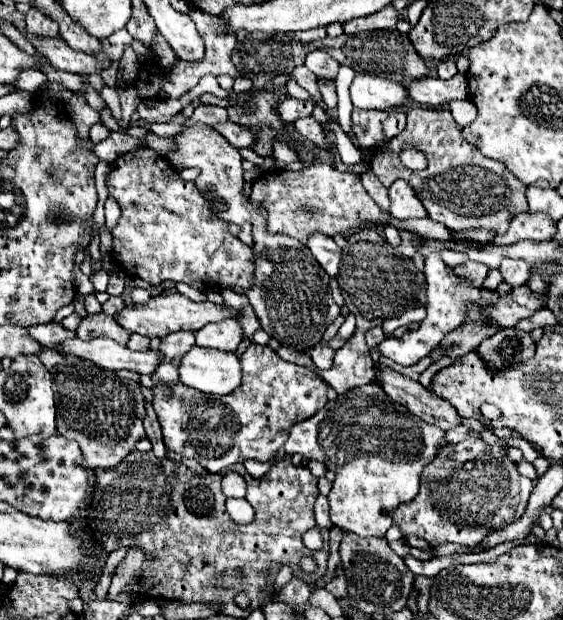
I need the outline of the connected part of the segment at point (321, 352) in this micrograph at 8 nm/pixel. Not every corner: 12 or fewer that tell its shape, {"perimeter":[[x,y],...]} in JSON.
{"perimeter":[[340,339],[318,343],[310,357],[318,369],[330,369],[334,353],[344,345]]}

